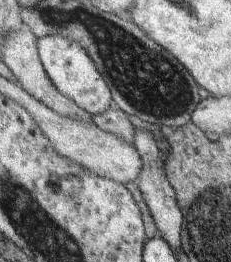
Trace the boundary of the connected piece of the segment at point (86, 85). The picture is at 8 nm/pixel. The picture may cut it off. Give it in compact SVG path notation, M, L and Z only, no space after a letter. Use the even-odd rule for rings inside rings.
M43 36L37 39L37 48L43 68L53 86L69 100L73 100L79 108L97 116L114 107L113 90L103 80L102 73L82 45L63 36Z

